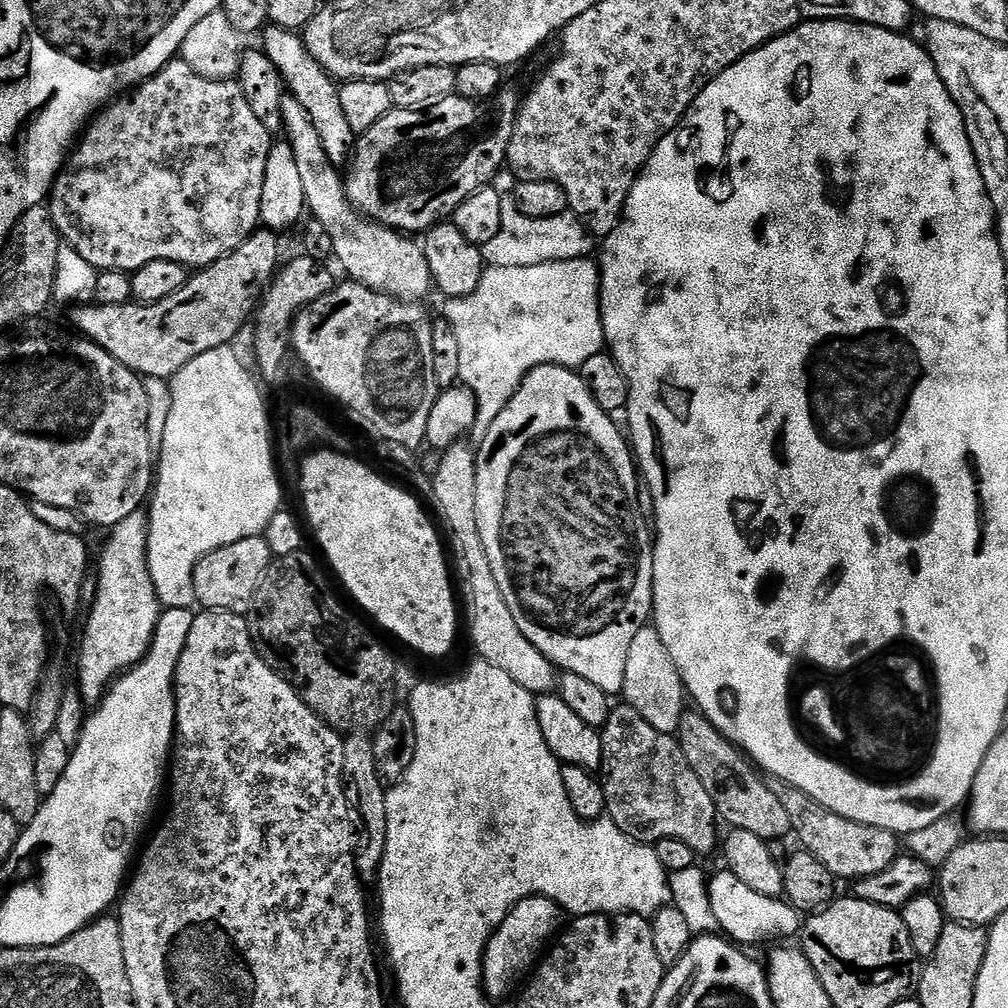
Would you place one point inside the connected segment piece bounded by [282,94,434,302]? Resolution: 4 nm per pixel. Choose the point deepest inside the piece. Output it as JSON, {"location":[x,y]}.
{"location":[381,258]}

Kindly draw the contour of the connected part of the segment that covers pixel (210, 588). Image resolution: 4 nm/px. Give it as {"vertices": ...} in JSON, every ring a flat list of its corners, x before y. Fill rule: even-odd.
{"vertices":[[263,536,242,538,242,542,234,542,230,546,222,546,206,554,206,558,198,562,192,575,196,604,201,609,213,612,247,613,256,599,258,586,273,559,270,546]]}

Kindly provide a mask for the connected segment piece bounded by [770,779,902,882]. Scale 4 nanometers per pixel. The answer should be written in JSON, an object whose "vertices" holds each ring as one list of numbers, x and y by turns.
{"vertices":[[773,779,770,787,778,797,778,802,786,806,786,814,790,814,791,835,800,839,799,847,818,858,837,881,855,882,870,874,878,874,901,855,902,844,897,833,842,818,826,806,814,802,810,794,781,780]]}

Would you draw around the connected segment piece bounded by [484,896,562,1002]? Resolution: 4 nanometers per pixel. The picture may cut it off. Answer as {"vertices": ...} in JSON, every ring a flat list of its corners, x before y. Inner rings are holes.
{"vertices":[[531,896,512,907,502,926,498,926,495,934,488,939,484,951,484,995,489,1001,496,1002,510,995,512,987,516,983,519,985,533,971,534,965,561,927,560,916,560,905,545,896]]}

